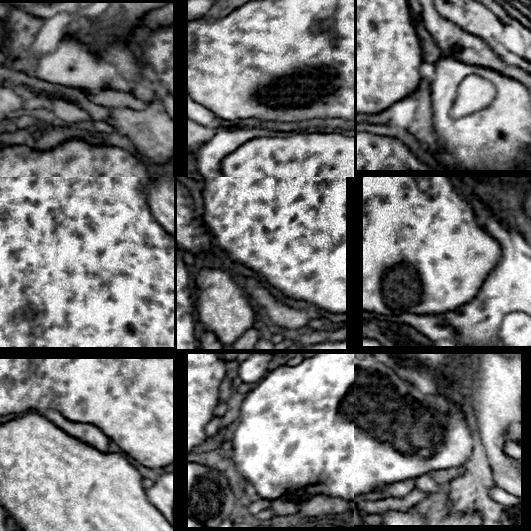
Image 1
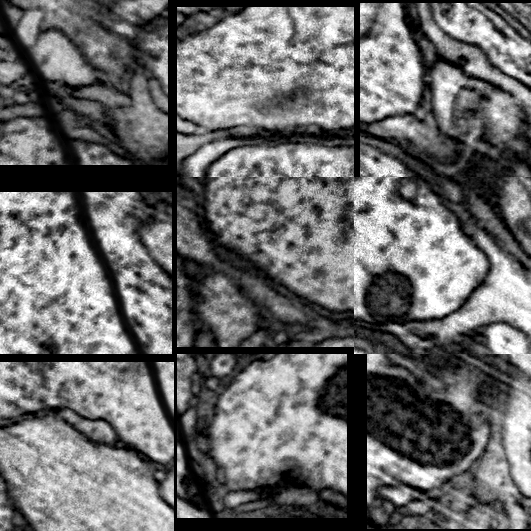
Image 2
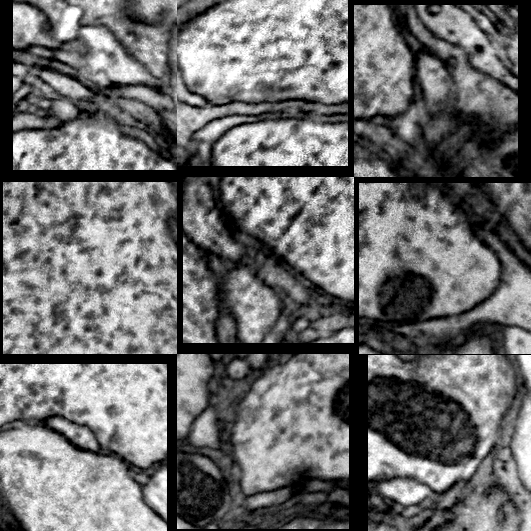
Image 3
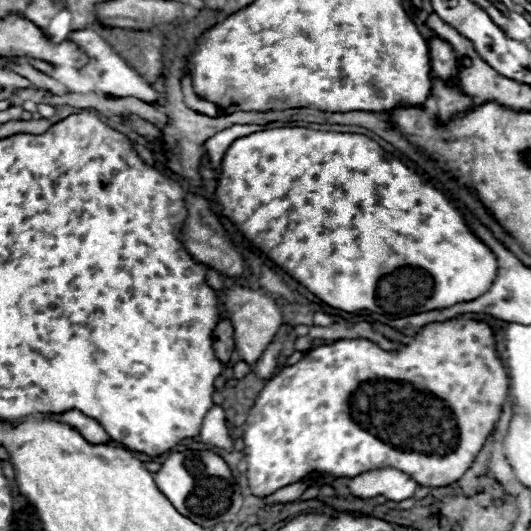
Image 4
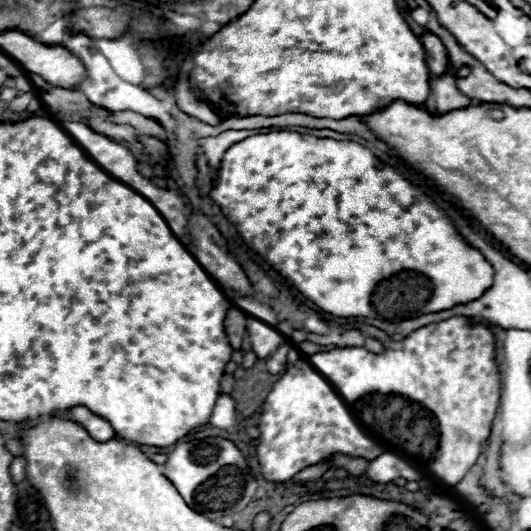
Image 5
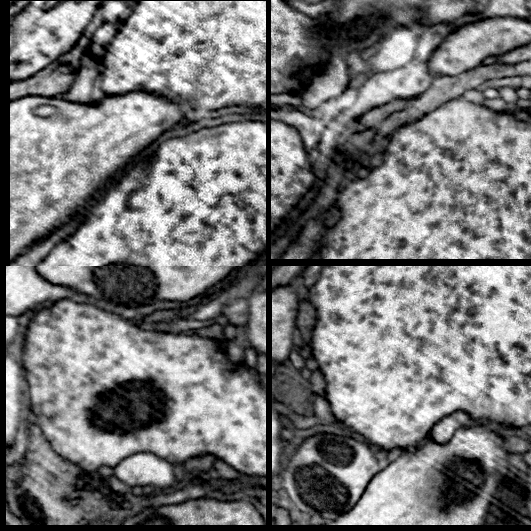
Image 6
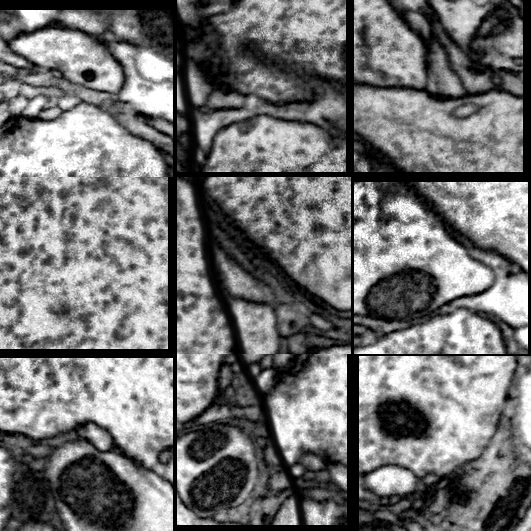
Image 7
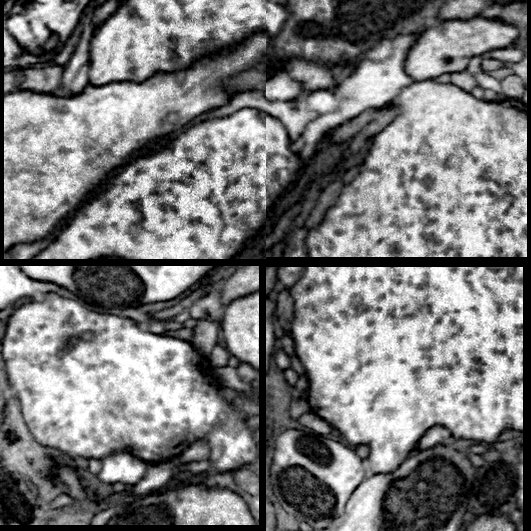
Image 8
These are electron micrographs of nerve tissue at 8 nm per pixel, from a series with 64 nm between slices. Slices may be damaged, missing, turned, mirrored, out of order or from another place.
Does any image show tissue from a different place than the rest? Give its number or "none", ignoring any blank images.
none

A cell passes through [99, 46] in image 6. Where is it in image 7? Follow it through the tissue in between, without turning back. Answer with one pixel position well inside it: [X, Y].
[421, 24]

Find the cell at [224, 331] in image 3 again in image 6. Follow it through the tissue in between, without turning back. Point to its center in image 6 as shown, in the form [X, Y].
[305, 316]

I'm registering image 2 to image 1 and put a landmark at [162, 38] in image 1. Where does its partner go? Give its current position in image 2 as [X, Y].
[143, 31]

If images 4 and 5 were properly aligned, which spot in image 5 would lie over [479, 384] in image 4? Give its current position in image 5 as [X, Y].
[469, 394]

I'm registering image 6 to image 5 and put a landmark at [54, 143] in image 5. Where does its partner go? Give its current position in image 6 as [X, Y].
[491, 146]

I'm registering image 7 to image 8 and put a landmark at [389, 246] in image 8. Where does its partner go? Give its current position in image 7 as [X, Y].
[140, 247]

